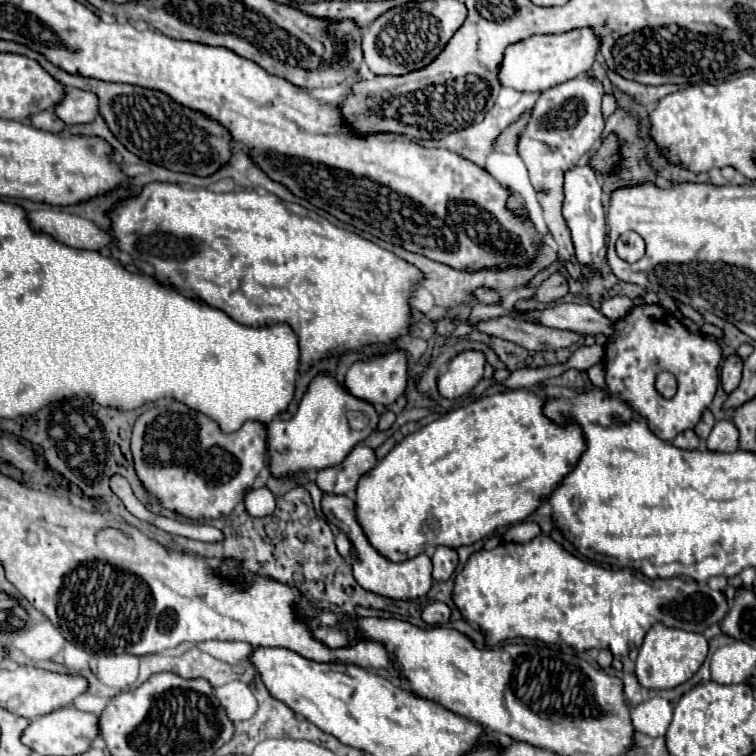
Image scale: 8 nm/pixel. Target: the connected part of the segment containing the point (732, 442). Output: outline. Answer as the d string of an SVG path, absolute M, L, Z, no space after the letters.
M721 420L707 436L707 448L713 452L735 452L739 448L739 430L733 422Z

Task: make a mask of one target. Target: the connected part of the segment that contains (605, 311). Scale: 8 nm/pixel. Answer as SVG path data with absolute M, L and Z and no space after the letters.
M615 296L605 300L601 304L601 314L615 322L615 320L623 318L631 310L631 306L633 306L633 300L631 298L627 296Z

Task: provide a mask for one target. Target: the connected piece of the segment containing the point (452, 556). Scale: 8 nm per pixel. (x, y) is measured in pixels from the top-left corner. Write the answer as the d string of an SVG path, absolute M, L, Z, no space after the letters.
M437 546L431 556L431 562L433 562L433 580L437 580L437 582L449 580L459 562L457 550L451 550L447 546Z

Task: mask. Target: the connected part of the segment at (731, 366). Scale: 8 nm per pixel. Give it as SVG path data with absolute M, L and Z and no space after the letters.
M729 356L721 368L721 386L725 394L731 394L741 380L741 370L743 370L743 360L739 356Z

